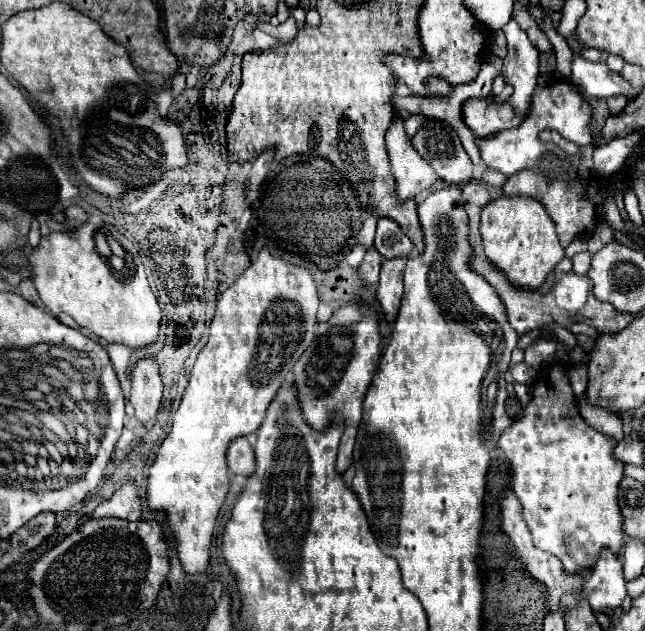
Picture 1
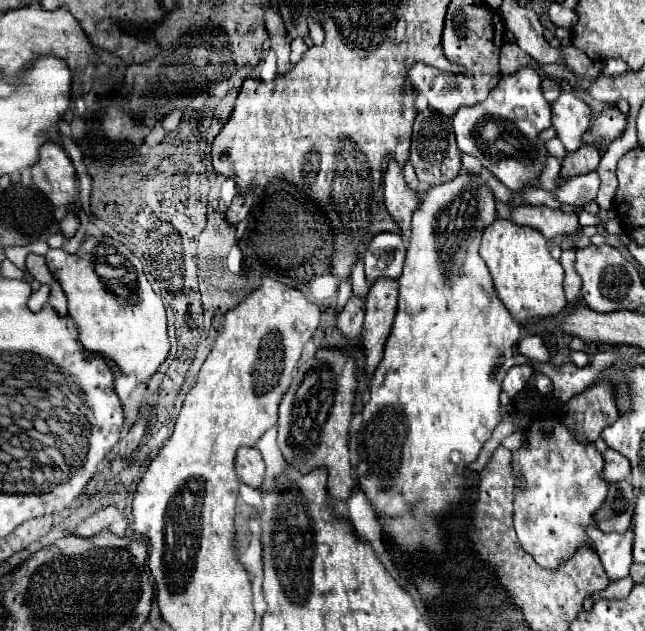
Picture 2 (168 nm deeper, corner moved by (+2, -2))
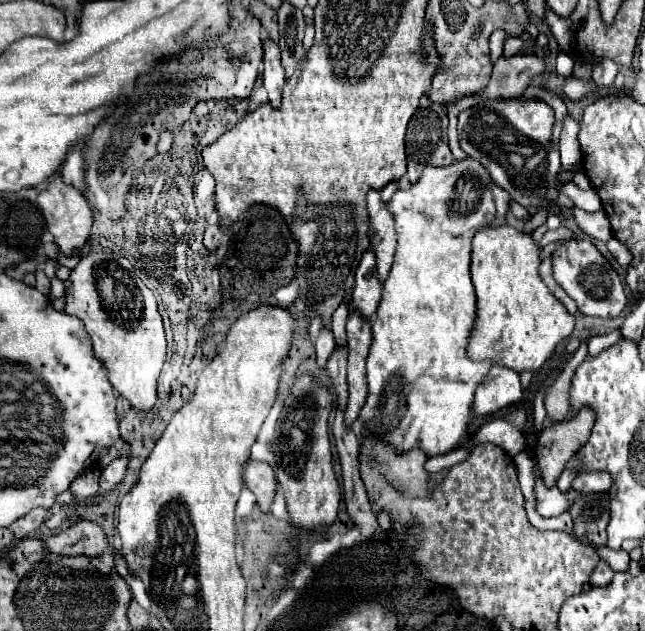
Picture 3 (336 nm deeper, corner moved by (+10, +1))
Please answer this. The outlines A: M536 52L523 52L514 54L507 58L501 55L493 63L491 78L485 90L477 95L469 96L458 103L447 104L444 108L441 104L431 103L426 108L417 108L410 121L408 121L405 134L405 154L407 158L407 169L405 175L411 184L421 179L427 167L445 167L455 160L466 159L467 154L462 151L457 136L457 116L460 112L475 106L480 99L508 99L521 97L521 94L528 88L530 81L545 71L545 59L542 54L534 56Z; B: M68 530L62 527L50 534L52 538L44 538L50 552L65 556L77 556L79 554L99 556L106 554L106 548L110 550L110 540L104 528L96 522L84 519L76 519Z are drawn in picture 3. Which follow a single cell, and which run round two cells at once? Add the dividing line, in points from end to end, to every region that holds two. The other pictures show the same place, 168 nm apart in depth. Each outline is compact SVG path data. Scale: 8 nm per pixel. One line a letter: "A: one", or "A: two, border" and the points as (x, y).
A: two, border (447, 108), (446, 115), (450, 119), (447, 127), (448, 147), (455, 159)
B: one

